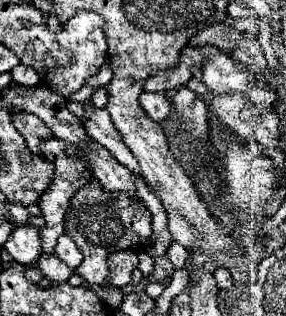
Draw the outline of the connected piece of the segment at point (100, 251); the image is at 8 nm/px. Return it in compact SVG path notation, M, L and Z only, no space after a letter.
M89 178L89 182L75 192L65 212L65 234L73 238L73 242L85 256L75 274L79 274L89 284L99 284L99 286L107 284L109 280L107 256L111 252L127 248L149 246L149 236L153 232L151 220L153 216L143 202L125 196L125 192L121 192L121 196L109 196L95 178Z

